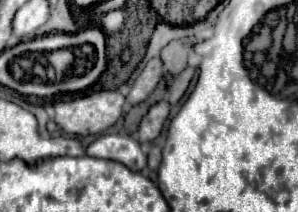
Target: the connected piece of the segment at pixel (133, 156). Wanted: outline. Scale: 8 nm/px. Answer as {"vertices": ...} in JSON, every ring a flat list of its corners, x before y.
{"vertices":[[104,134,86,148,86,154,94,158,122,162,136,172,142,172,148,166,148,158,140,142,128,134]]}

